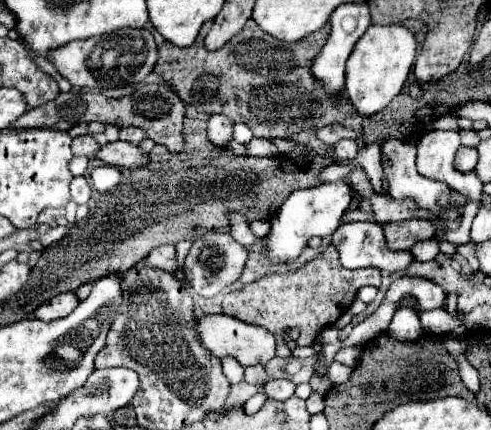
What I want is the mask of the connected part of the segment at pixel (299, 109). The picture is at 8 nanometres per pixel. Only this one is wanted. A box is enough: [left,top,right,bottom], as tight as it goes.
[155,19,353,129]

